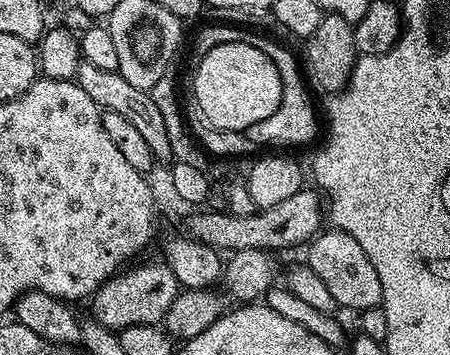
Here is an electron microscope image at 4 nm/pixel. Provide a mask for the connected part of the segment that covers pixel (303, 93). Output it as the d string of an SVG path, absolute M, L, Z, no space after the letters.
M235 26L205 27L195 38L196 55L202 56L206 54L209 49L209 44L214 44L216 42L244 42L245 44L253 44L253 48L261 48L261 52L265 52L265 56L269 56L269 60L273 60L273 64L281 76L283 95L281 96L281 104L277 108L277 112L273 112L273 116L269 116L265 120L253 124L245 132L247 138L253 140L253 144L256 148L303 146L306 142L313 141L315 138L315 129L317 129L318 126L320 129L321 122L320 119L319 122L315 119L315 106L311 103L312 91L309 89L308 83L301 73L300 63L299 66L295 63L294 56L291 55L285 47L278 46L277 43L270 42L269 39L262 38L259 34L250 34L247 30L238 30Z

